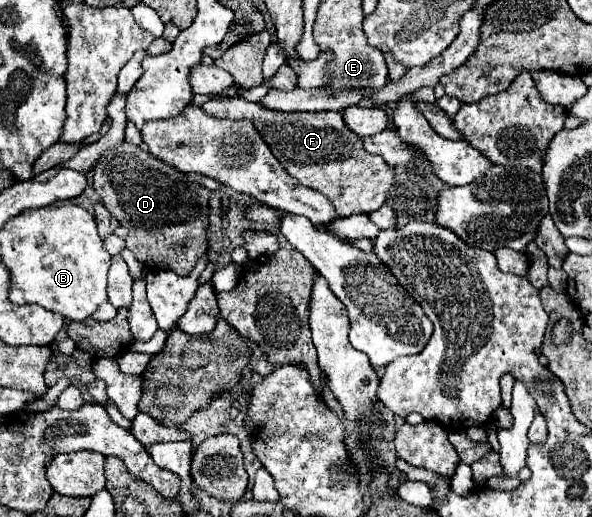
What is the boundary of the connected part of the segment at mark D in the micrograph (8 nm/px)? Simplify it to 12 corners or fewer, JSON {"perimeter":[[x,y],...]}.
{"perimeter":[[123,141],[93,189],[147,269],[209,249],[209,195]]}

